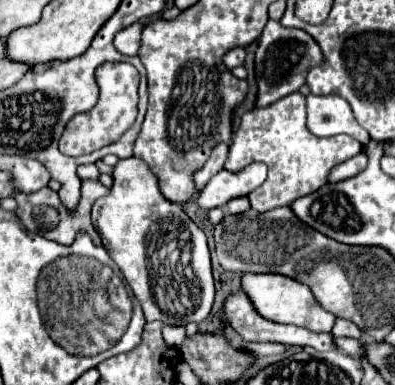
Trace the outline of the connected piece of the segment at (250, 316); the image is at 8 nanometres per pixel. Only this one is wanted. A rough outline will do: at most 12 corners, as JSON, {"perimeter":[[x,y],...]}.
{"perimeter":[[231,292],[223,314],[245,342],[333,350],[331,334],[265,320],[245,292]]}

